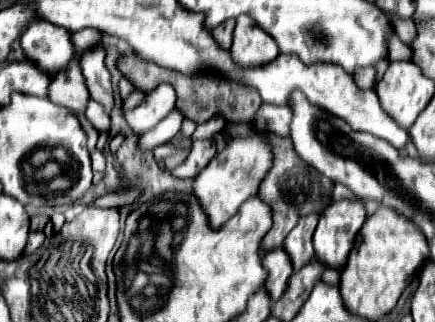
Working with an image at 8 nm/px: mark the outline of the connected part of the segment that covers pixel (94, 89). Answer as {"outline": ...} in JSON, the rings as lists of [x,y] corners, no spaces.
{"outline":[[[94,46],[92,50],[84,50],[84,54],[80,56],[78,62],[80,62],[82,74],[86,78],[90,98],[100,102],[104,106],[106,114],[110,114],[110,110],[114,108],[114,96],[112,96],[110,72],[106,70],[106,64],[104,64],[104,54],[106,52],[102,46]]]}

